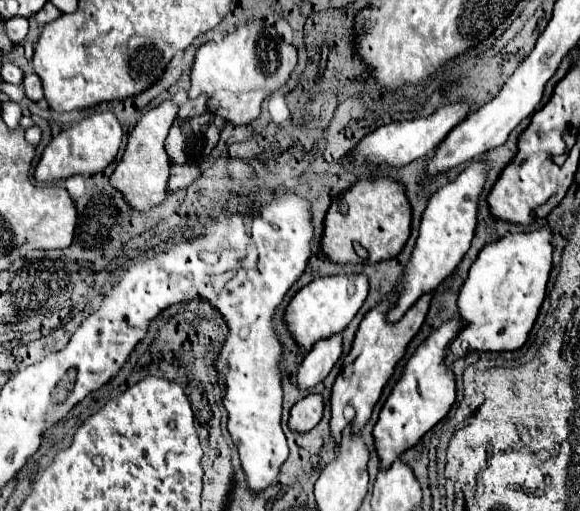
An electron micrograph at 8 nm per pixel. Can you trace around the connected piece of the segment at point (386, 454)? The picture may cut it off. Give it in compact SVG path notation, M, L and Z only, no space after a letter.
M459 316L445 322L443 326L433 330L433 334L415 350L415 354L405 364L405 370L403 370L399 382L395 384L393 392L389 394L387 402L383 404L383 408L379 412L379 420L373 430L377 454L381 458L381 468L387 468L389 464L393 464L401 452L415 446L425 432L429 432L439 420L443 420L449 414L449 410L457 398L457 392L455 392L455 374L445 364L445 360L447 360L445 350L449 348L455 334L463 326L465 326L465 322Z

